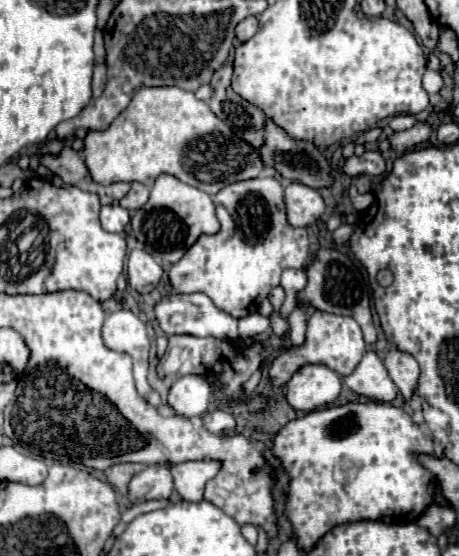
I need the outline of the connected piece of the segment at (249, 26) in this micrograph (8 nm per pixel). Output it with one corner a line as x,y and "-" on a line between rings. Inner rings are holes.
248,16
246,20
242,20
242,22
236,26
236,38
238,38
240,42
246,42
246,40
250,40
250,38
256,34
256,30
258,30
258,20
256,20
254,16

